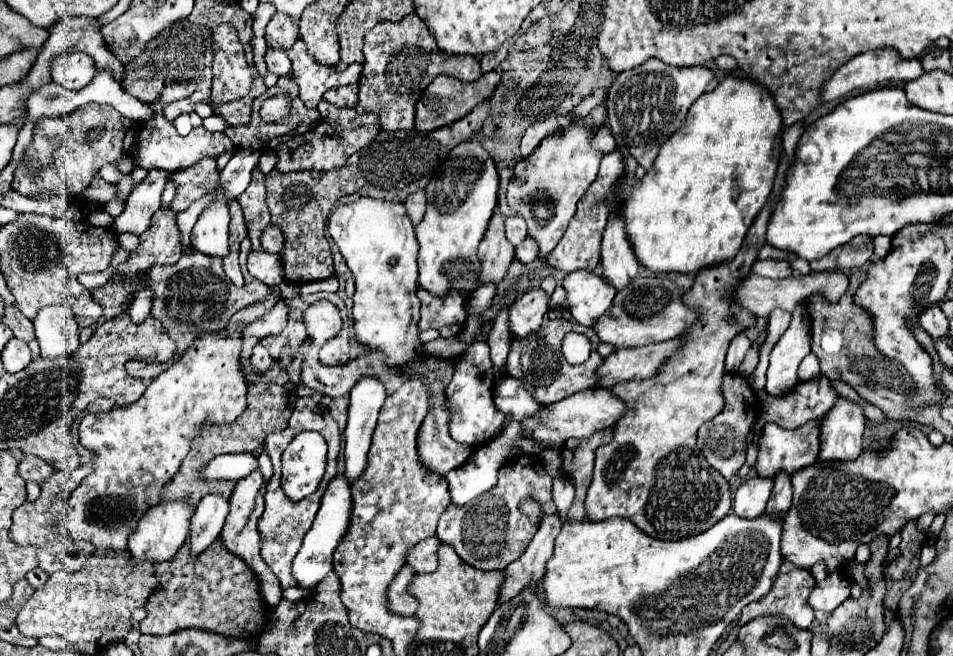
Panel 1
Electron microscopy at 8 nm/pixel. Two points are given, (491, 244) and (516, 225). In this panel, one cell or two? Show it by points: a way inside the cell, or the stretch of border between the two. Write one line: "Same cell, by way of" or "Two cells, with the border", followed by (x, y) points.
Two cells, with the border (507, 218), (505, 220), (506, 237), (508, 238), (508, 241), (510, 241), (510, 243), (512, 243), (512, 245), (515, 246)

